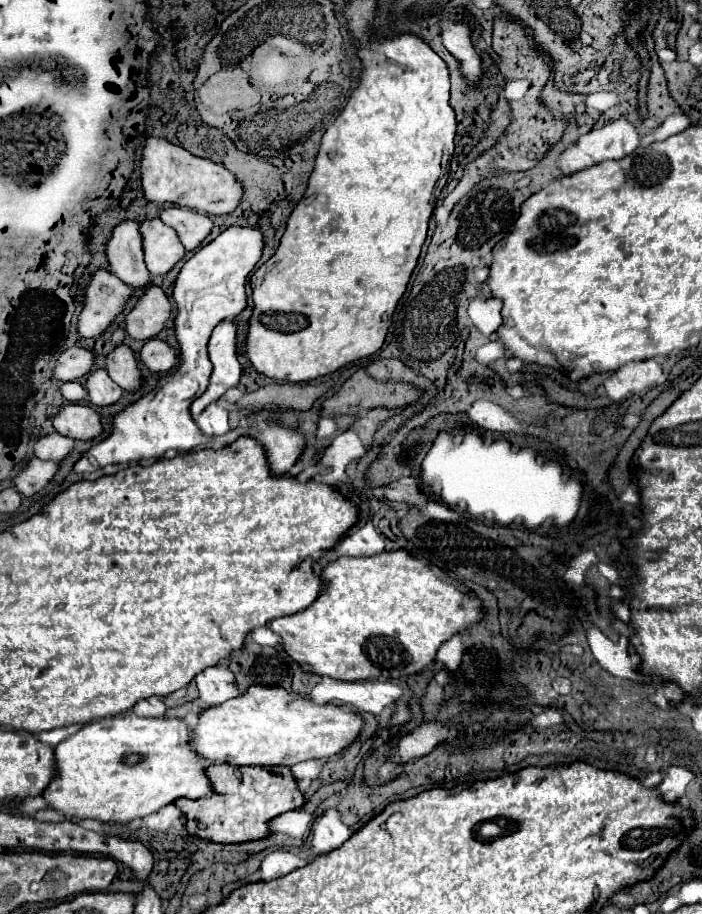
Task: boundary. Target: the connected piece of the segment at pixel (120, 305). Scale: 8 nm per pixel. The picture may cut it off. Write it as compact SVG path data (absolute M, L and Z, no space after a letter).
M94 271L88 279L82 297L78 333L86 339L96 339L104 329L110 327L114 317L124 309L124 303L130 295L130 287L122 283L112 271Z

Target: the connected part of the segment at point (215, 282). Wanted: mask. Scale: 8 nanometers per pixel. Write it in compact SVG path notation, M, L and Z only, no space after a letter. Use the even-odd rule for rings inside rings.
M224 229L216 239L196 249L196 253L184 261L172 287L172 299L176 303L174 333L180 345L180 365L164 375L150 393L140 397L140 401L126 405L124 411L112 419L110 435L82 453L82 457L74 463L76 473L98 471L110 463L158 459L170 449L190 451L206 441L204 433L200 433L190 417L190 403L196 399L196 395L200 397L206 391L212 373L206 343L212 329L222 319L234 319L246 307L246 277L258 263L262 245L264 241L258 229Z

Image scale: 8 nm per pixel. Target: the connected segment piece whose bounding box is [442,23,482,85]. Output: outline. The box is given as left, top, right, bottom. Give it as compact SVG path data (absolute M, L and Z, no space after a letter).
M442 23L442 41L444 47L460 61L466 81L476 85L482 75L482 67L480 55L474 51L470 41L470 27L464 23Z

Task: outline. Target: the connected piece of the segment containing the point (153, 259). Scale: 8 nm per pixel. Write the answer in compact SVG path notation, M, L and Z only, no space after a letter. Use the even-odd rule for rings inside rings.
M160 219L140 221L140 235L146 267L152 275L168 273L184 257L186 249L180 245L176 231Z

